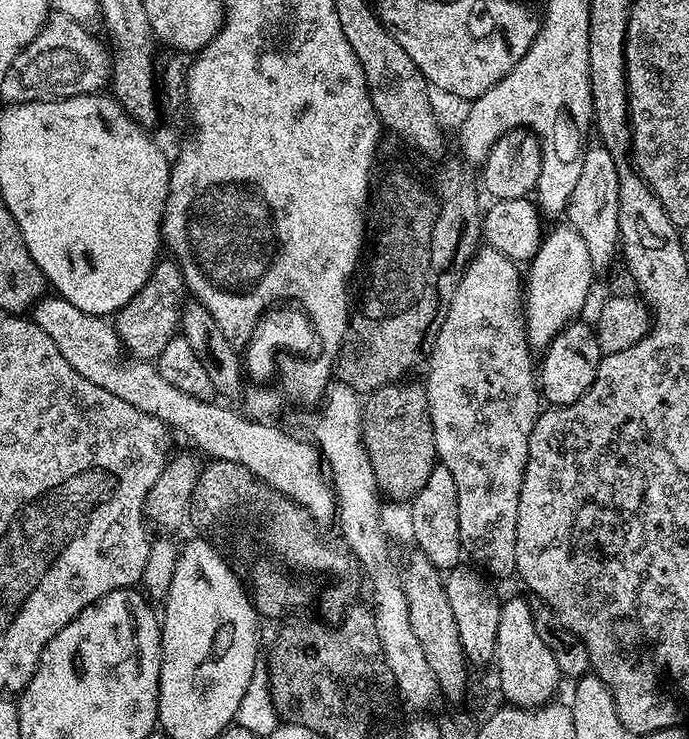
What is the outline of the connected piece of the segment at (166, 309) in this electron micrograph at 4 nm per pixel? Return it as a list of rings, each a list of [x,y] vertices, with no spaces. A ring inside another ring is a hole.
[[[164,259],[157,261],[146,286],[134,296],[128,307],[116,314],[117,327],[122,330],[128,328],[128,336],[126,332],[121,337],[121,345],[133,359],[150,362],[162,356],[165,346],[175,339],[179,331],[180,311],[186,296],[184,276],[175,260]]]

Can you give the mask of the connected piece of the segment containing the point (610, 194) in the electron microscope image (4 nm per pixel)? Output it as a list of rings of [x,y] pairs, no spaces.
[[[600,142],[585,147],[582,158],[582,174],[570,194],[566,209],[567,223],[582,236],[586,242],[590,262],[596,270],[608,268],[612,259],[617,259],[618,245],[621,241],[618,230],[618,172],[614,160]]]

